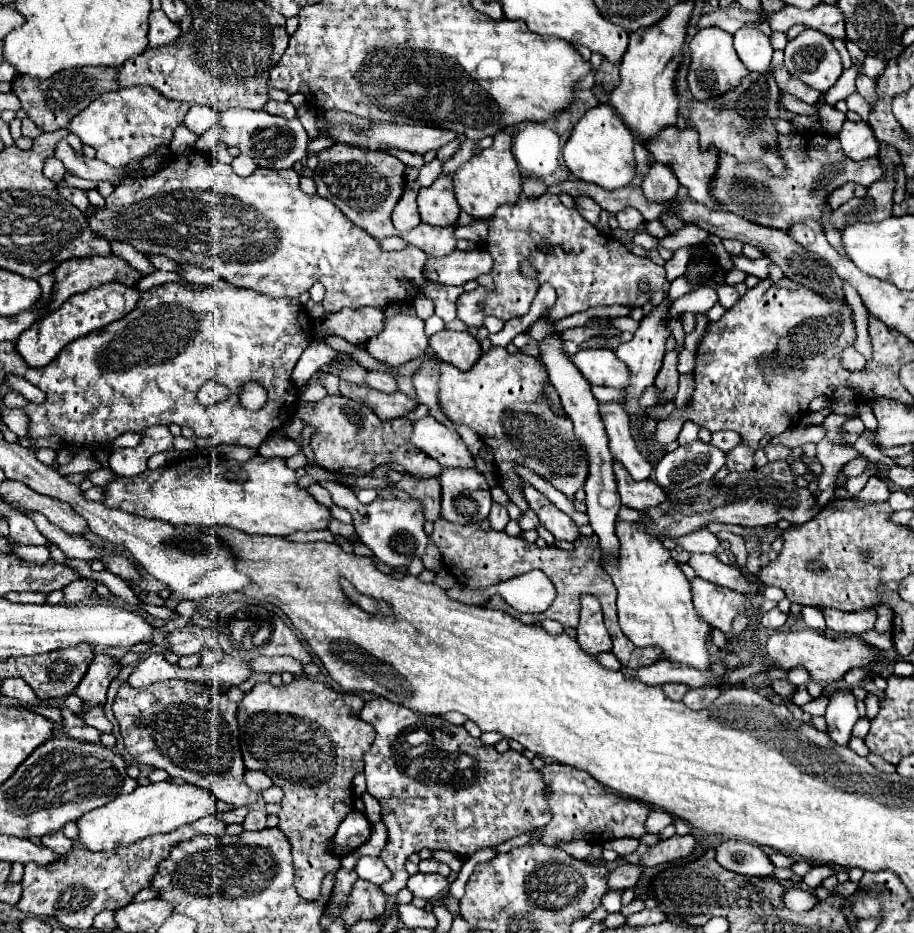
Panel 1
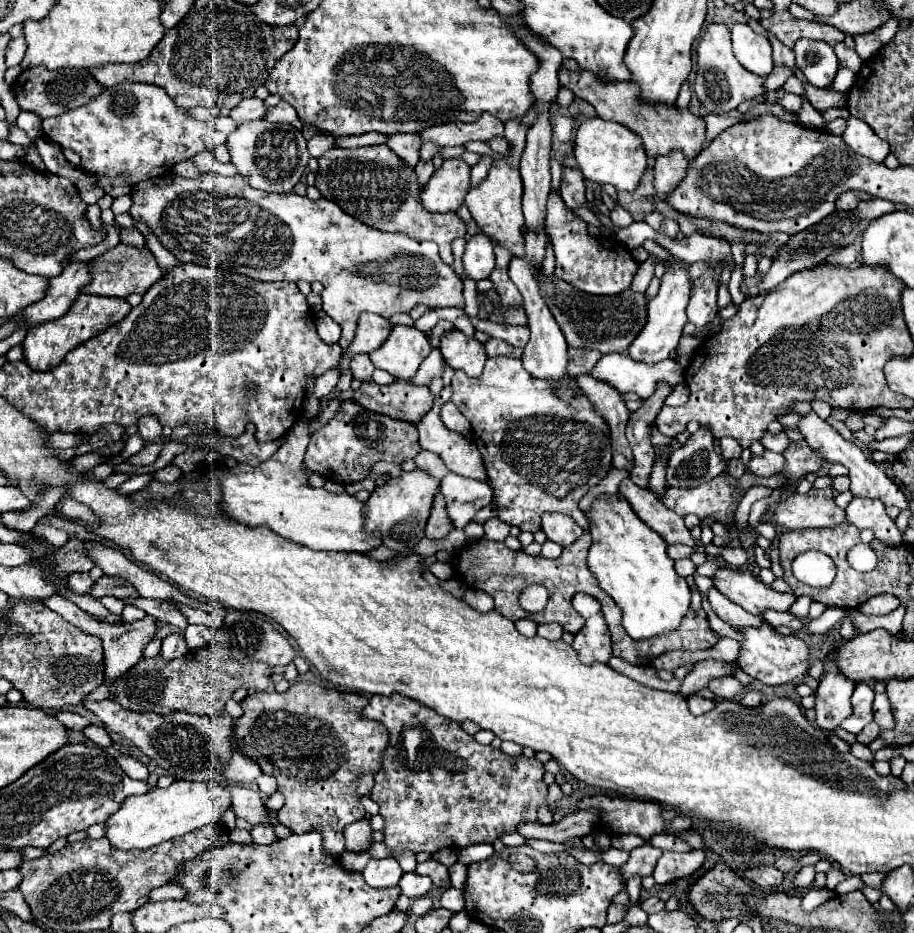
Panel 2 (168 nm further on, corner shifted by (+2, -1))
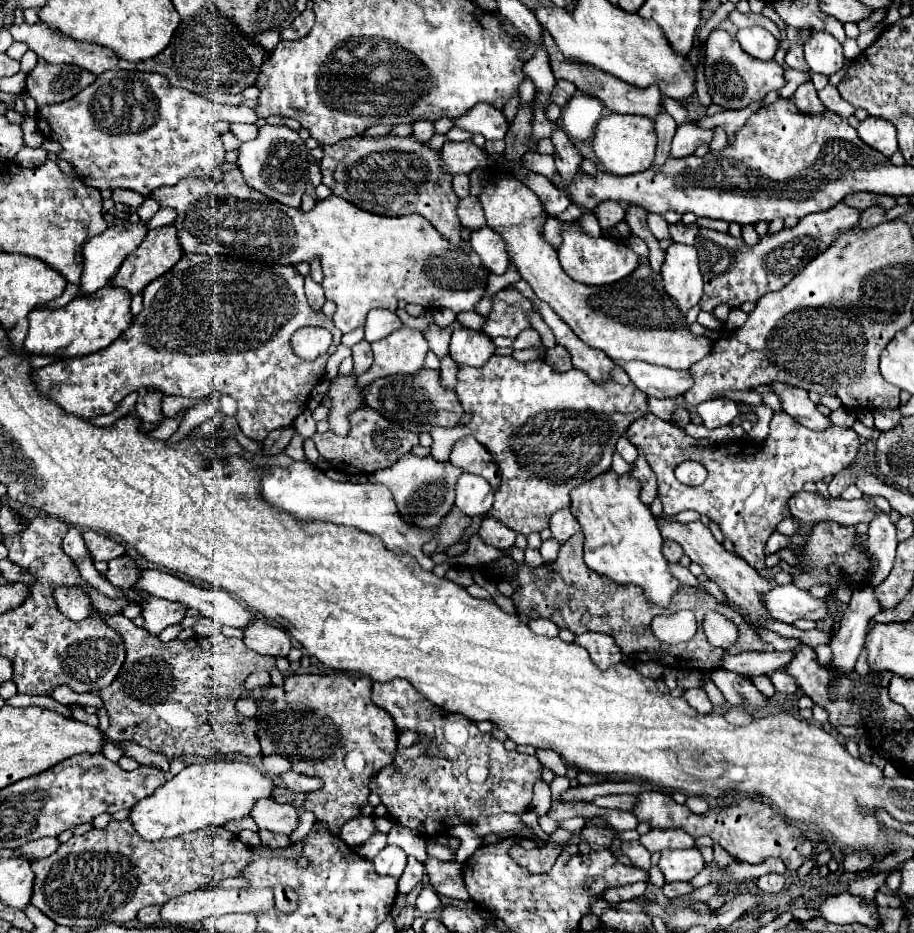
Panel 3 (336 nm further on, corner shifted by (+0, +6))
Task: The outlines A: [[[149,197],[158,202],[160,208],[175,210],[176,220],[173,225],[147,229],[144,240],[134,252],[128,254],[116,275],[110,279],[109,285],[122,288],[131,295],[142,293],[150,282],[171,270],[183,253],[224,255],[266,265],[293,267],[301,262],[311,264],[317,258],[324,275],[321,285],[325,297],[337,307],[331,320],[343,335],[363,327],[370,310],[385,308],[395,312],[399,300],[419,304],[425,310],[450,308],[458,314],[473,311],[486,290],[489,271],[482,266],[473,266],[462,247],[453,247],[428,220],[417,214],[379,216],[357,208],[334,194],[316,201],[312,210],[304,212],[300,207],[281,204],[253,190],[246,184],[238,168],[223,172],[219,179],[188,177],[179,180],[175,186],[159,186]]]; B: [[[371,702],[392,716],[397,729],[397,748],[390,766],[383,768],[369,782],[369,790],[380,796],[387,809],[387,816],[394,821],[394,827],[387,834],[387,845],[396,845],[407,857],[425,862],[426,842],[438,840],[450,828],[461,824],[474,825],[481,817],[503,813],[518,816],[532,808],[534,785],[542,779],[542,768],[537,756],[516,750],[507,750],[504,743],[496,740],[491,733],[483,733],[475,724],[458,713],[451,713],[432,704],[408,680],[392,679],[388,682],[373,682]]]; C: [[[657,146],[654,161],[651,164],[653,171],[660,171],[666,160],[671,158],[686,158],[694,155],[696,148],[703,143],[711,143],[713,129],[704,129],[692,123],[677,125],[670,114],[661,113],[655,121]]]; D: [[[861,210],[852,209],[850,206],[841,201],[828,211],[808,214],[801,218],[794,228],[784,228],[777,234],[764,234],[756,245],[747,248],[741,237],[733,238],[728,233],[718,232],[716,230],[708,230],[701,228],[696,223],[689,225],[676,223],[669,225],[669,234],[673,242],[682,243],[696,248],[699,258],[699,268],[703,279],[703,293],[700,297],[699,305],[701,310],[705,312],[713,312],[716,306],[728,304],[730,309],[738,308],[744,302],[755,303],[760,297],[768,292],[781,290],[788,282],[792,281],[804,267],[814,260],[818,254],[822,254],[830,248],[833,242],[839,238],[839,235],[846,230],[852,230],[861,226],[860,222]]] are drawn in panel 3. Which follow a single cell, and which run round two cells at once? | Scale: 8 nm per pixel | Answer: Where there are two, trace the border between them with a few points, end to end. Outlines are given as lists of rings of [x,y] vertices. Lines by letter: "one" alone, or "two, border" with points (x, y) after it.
A: two, border (174, 225), (177, 242), (183, 252)
B: two, border (394, 823), (415, 829), (427, 840)
C: two, border (677, 125), (669, 146), (669, 156)
D: one

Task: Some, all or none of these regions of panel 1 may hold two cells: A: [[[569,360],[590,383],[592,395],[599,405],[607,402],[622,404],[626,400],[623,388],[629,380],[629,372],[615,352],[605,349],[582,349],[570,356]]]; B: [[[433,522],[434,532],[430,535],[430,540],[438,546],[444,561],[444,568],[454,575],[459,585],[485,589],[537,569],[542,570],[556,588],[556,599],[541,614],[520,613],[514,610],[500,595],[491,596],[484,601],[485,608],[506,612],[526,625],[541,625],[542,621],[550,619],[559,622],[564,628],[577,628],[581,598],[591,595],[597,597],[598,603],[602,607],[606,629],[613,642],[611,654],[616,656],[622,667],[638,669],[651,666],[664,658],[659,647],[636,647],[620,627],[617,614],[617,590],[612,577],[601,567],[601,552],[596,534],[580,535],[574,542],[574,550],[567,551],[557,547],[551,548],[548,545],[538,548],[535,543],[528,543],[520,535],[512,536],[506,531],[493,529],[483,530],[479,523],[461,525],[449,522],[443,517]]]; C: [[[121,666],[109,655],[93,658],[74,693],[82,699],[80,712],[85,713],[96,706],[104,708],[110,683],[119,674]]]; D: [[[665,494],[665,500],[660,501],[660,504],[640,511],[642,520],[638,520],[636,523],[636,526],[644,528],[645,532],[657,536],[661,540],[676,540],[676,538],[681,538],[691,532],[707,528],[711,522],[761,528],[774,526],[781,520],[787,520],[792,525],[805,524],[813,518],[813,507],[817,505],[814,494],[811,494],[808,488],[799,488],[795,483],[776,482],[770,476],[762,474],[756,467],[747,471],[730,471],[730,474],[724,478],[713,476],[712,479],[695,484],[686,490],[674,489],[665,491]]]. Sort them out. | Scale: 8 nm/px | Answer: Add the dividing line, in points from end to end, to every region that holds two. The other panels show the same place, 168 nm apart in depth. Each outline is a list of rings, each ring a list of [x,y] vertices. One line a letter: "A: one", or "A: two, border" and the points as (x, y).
A: two, border (591, 385), (593, 383), (612, 385), (622, 389)
B: one
C: one
D: one

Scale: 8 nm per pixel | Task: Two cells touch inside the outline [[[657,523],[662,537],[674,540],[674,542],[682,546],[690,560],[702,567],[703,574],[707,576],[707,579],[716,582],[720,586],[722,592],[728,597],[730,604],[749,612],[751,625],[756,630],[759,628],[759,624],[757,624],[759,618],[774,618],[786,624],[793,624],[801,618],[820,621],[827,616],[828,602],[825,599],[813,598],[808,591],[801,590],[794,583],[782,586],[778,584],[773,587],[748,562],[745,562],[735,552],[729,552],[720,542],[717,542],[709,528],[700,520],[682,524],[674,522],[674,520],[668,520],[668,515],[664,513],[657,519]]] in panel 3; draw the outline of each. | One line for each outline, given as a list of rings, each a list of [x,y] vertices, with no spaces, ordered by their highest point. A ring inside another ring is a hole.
[[[665,513],[657,519],[657,523],[662,537],[674,540],[674,542],[682,546],[690,560],[702,567],[703,574],[707,576],[707,579],[716,582],[720,586],[722,592],[728,597],[730,604],[749,612],[751,625],[756,630],[759,628],[759,624],[757,624],[759,618],[771,618],[764,609],[762,597],[765,592],[769,592],[773,588],[772,584],[750,566],[748,562],[736,555],[735,552],[729,552],[720,542],[717,542],[705,524],[700,522],[700,520],[695,520],[688,524],[674,522],[674,520],[668,520],[668,515]]]
[[[794,583],[776,585],[762,597],[764,609],[771,618],[793,624],[799,619],[820,621],[827,616],[828,602],[813,598],[808,591],[801,590]]]

